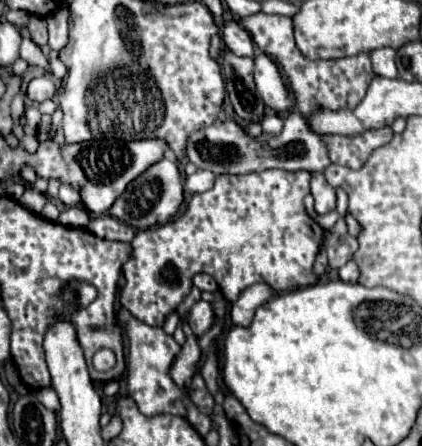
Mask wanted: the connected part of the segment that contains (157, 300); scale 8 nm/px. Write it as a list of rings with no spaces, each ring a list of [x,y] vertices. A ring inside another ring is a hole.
[[[271,170],[251,176],[217,176],[213,188],[203,194],[195,194],[187,202],[187,210],[175,216],[169,224],[135,234],[131,242],[133,256],[123,266],[123,276],[127,282],[119,294],[121,306],[145,324],[161,326],[163,320],[187,296],[193,286],[191,280],[197,272],[213,276],[221,294],[229,302],[235,302],[239,292],[255,282],[267,282],[277,292],[317,282],[313,262],[323,240],[323,228],[309,218],[303,206],[303,198],[309,192],[309,178],[311,174],[307,170]]]

